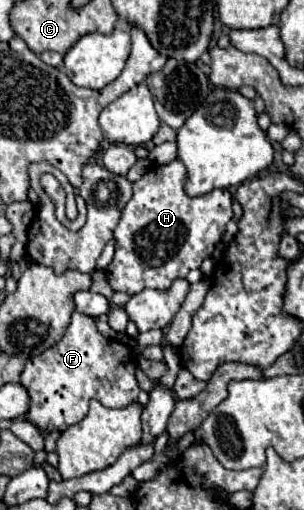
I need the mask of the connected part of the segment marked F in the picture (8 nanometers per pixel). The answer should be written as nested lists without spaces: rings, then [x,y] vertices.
[[[75,311],[63,339],[43,355],[25,363],[19,383],[27,389],[31,399],[27,421],[47,437],[53,431],[63,433],[67,427],[79,423],[87,415],[91,399],[97,399],[111,409],[127,407],[137,401],[141,391],[135,369],[137,355],[127,343],[105,339],[97,331],[93,317]]]

